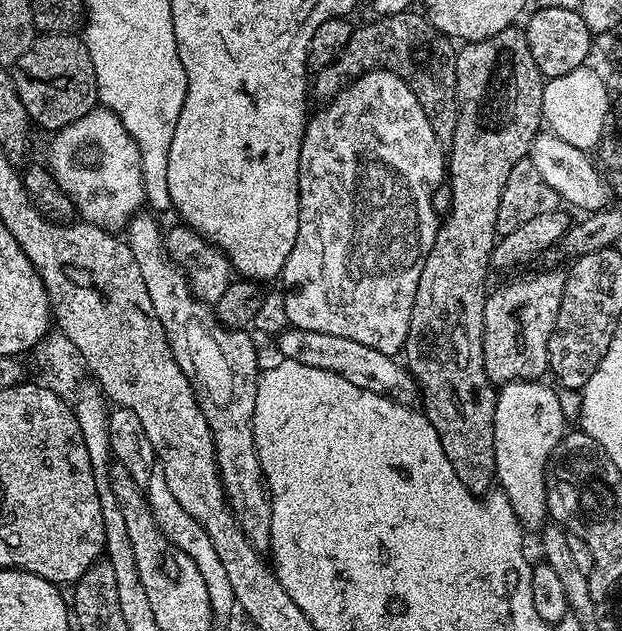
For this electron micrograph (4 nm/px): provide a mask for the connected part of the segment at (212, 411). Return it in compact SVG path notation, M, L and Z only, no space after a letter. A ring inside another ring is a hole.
M142 211L129 220L127 240L131 255L135 255L135 263L139 263L139 275L143 275L143 283L147 283L151 307L155 307L155 315L167 335L175 363L179 363L183 375L187 375L199 407L211 427L217 471L225 488L225 497L249 541L258 551L268 550L269 494L261 476L254 435L259 376L257 349L248 332L226 329L218 322L216 312L206 302L193 296L188 277L181 266L169 260L165 252L163 229L157 226L158 218L148 215L153 216Z

